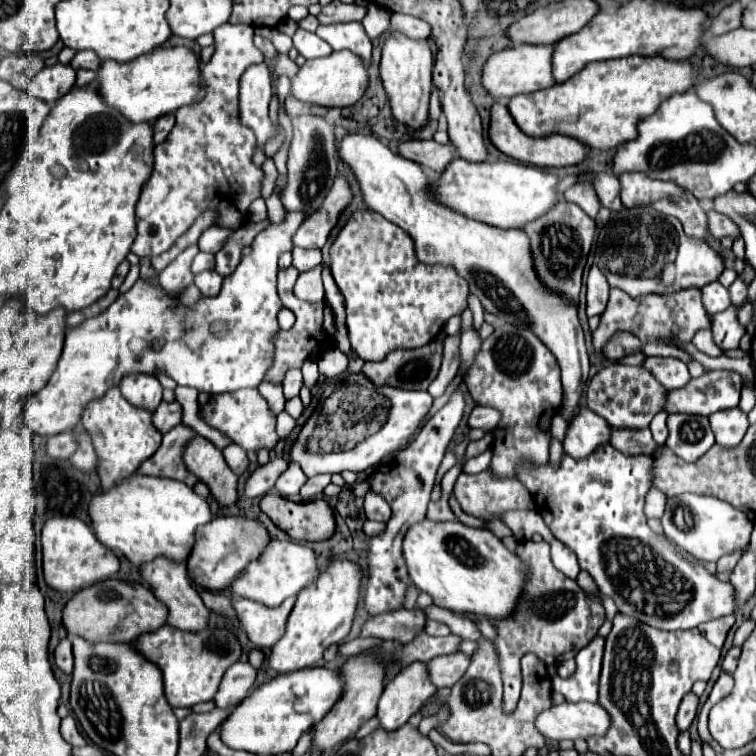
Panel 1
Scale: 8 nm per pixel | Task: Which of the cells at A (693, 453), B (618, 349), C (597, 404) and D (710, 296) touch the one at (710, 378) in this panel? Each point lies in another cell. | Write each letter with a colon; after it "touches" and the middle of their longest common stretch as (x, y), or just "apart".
A: touches (689, 413)
B: apart
C: touches (666, 399)
D: apart

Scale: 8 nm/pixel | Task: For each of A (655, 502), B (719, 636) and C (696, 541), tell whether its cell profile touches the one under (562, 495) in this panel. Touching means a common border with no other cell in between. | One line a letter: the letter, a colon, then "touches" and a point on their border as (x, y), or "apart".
A: touches (644, 502)
B: touches (715, 618)
C: touches (673, 542)

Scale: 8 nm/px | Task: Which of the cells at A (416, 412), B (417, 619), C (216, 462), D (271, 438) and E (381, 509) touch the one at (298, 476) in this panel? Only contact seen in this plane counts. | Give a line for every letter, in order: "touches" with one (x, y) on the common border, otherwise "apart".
A: touches (301, 468)
B: apart
C: apart
D: apart
E: apart

